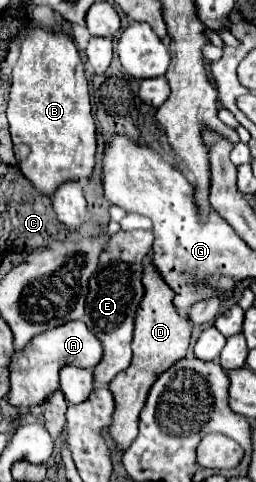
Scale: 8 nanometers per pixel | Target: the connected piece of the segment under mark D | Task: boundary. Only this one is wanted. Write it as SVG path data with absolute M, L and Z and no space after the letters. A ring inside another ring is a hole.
M148 262L144 266L144 288L146 294L138 306L136 314L136 328L134 328L134 340L132 340L132 362L128 370L120 372L110 382L110 392L114 396L114 414L112 424L108 428L112 440L116 442L116 448L120 452L126 452L132 444L132 440L138 434L138 416L144 408L144 402L148 398L148 390L158 380L162 372L166 372L172 364L176 364L180 358L184 358L190 342L192 324L188 322L188 316L178 312L172 304L174 292L172 288L158 276L156 268Z

